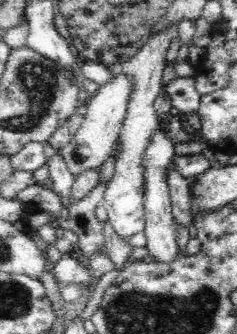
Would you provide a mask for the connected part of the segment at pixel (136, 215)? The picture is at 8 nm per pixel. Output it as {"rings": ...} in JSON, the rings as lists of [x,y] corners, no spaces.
{"rings":[[[170,24],[149,36],[148,42],[122,65],[122,72],[132,80],[132,93],[126,107],[126,117],[120,129],[116,145],[115,172],[104,193],[103,205],[112,229],[118,237],[128,239],[145,229],[145,209],[143,208],[144,183],[141,157],[144,155],[150,136],[157,128],[157,113],[153,103],[162,91],[162,71],[168,64],[166,55],[172,40],[178,35],[176,24]]]}

